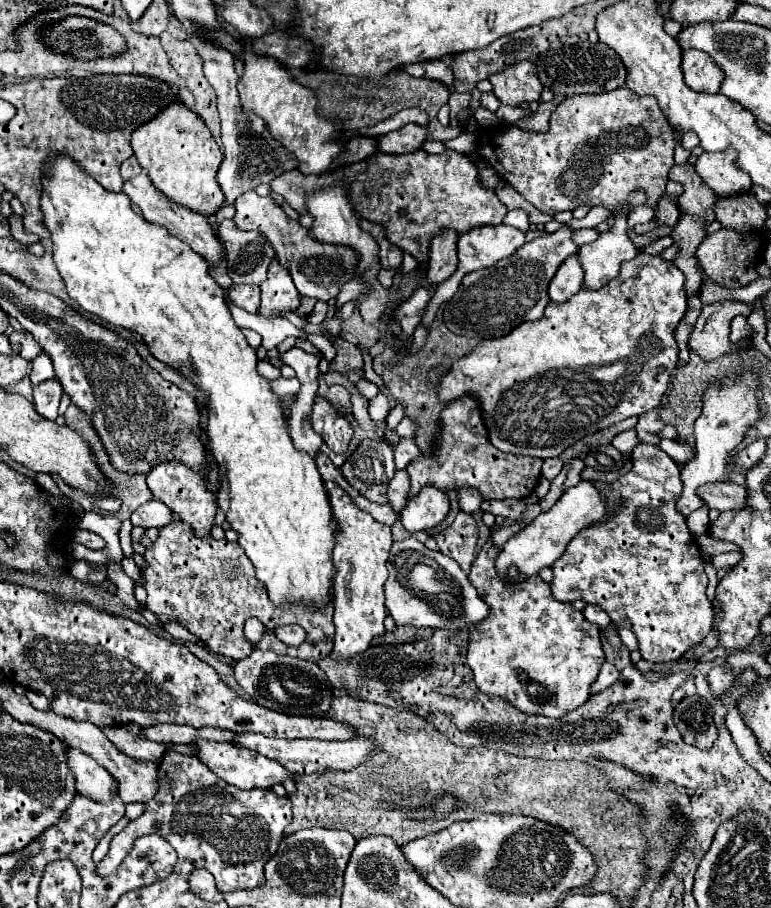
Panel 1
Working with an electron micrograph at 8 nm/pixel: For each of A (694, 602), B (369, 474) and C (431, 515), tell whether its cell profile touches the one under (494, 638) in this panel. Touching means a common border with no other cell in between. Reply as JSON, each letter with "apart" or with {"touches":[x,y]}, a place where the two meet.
{"A":{"touches":[556,597]},"B":"apart","C":"apart"}

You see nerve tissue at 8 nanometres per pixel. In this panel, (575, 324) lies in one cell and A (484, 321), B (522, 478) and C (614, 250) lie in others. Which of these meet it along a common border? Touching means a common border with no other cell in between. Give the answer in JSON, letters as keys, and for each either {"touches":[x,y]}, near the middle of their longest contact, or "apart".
{"A":{"touches":[517,326]},"B":{"touches":[487,432]},"C":{"touches":[614,277]}}

